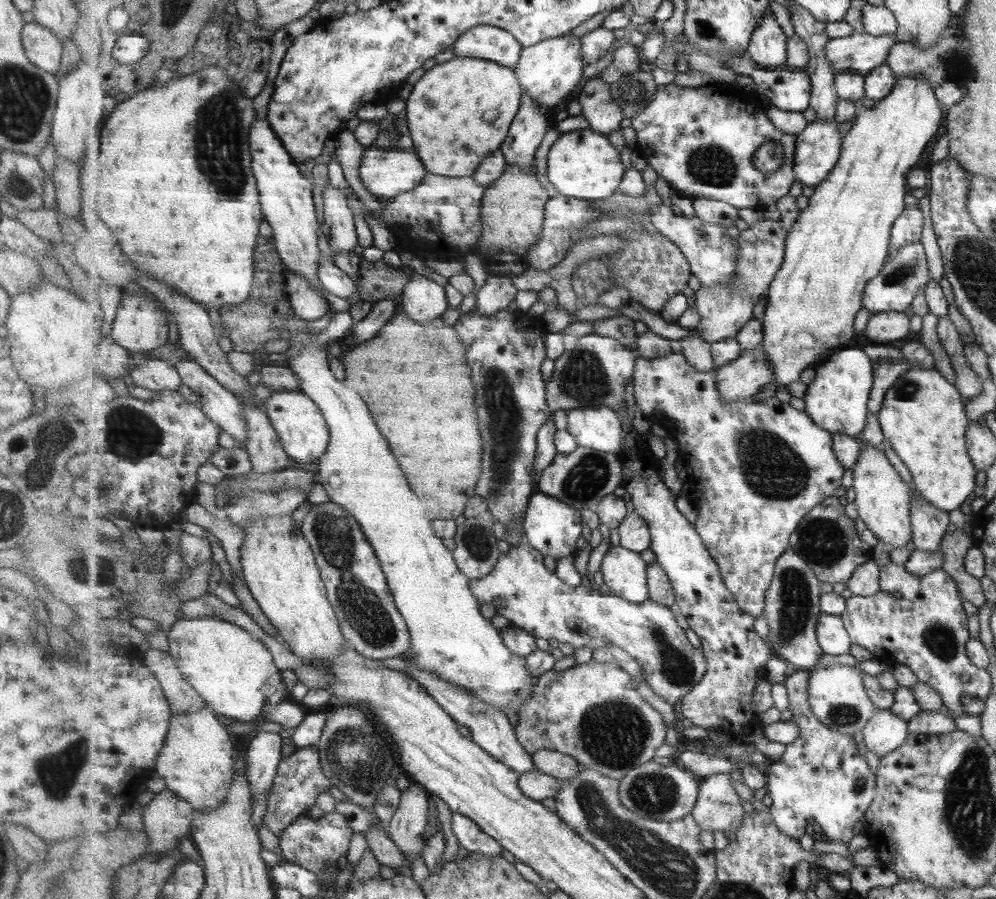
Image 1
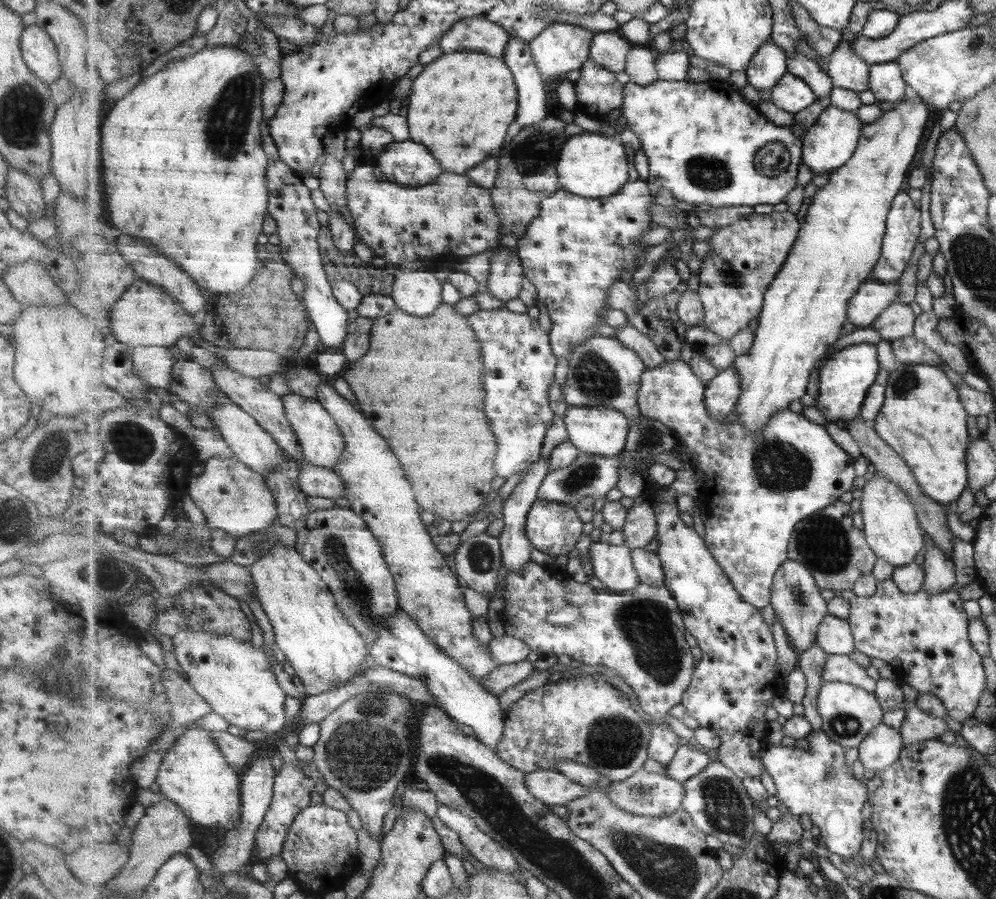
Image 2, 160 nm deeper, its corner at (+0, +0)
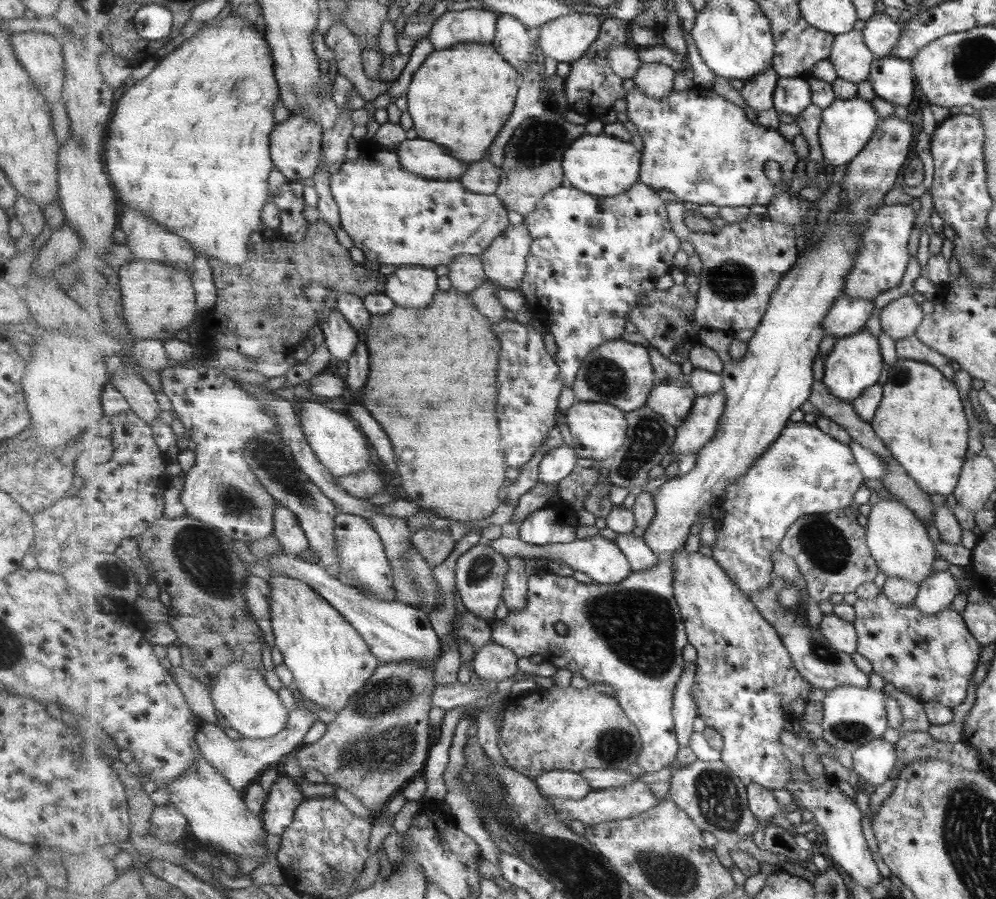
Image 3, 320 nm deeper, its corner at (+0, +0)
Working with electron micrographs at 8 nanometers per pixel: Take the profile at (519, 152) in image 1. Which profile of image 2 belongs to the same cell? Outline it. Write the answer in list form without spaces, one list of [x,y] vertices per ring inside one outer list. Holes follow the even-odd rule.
[[[510,35],[504,59],[513,71],[519,91],[517,124],[519,132],[535,126],[547,117],[547,90],[531,45],[522,38]]]

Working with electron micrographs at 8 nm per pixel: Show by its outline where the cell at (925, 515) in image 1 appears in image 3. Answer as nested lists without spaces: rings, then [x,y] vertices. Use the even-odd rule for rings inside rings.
[[[937,571],[918,585],[914,604],[923,615],[935,615],[949,606],[957,594],[956,578],[951,575],[951,571]]]

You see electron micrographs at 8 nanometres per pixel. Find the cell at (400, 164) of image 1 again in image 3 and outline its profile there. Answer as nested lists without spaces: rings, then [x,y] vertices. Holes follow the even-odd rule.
[[[421,138],[405,140],[397,150],[403,168],[431,180],[455,180],[467,173],[469,164],[457,160],[443,146]]]

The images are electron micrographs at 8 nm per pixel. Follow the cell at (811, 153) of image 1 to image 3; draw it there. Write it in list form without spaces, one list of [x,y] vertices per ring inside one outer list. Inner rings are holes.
[[[859,97],[849,100],[837,99],[830,108],[824,110],[822,117],[820,144],[825,163],[833,167],[849,166],[871,143],[883,118],[882,113],[877,114],[871,101],[867,102],[867,100]]]

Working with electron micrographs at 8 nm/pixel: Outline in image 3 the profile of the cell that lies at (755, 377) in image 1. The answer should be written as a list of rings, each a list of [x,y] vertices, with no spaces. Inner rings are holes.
[[[725,390],[713,396],[699,396],[683,425],[676,428],[676,437],[670,448],[672,454],[699,452],[718,434],[721,415],[726,407]]]

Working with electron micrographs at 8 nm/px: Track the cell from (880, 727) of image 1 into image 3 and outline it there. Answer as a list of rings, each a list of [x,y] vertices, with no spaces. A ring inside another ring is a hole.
[[[878,738],[852,753],[852,766],[859,778],[875,787],[886,784],[890,779],[896,754],[894,745]]]

